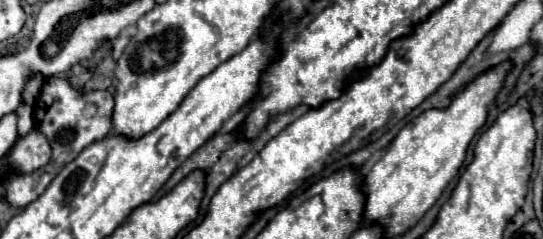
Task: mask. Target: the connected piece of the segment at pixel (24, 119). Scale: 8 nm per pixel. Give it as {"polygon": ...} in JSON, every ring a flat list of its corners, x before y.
{"polygon":[[20,103,16,115,18,115,18,135,24,137,24,133,28,133,34,127,34,109,26,103]]}

